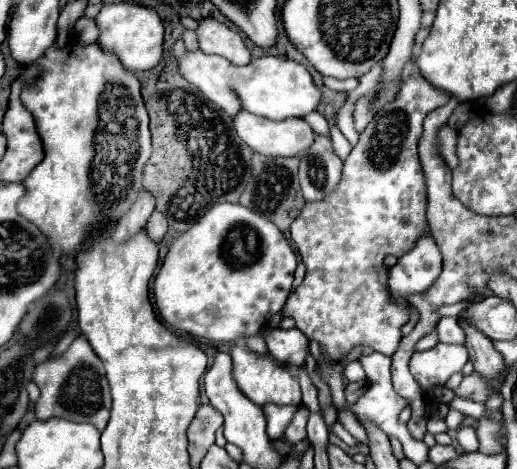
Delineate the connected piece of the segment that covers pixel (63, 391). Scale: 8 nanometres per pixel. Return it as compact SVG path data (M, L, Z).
M78 336L62 356L40 362L34 370L34 382L42 392L36 402L38 420L58 416L74 422L90 422L98 430L106 428L112 410L110 386L106 380L106 372L102 368L102 360L94 354L90 342L84 336Z

